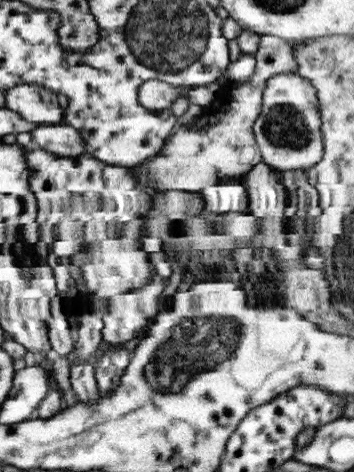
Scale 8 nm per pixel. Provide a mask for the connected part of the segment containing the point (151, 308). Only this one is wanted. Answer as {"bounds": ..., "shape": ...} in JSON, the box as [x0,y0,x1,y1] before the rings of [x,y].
{"bounds":[104,274,166,347],"shape":[[[154,274],[150,283],[145,287],[136,288],[125,296],[115,296],[109,300],[108,313],[110,316],[106,316],[106,328],[104,328],[104,340],[110,342],[110,344],[116,344],[116,347],[123,347],[128,340],[134,340],[136,336],[142,336],[144,331],[148,328],[151,321],[158,315],[158,298],[162,296],[162,292],[166,290],[166,282],[164,278],[158,274]]]}

